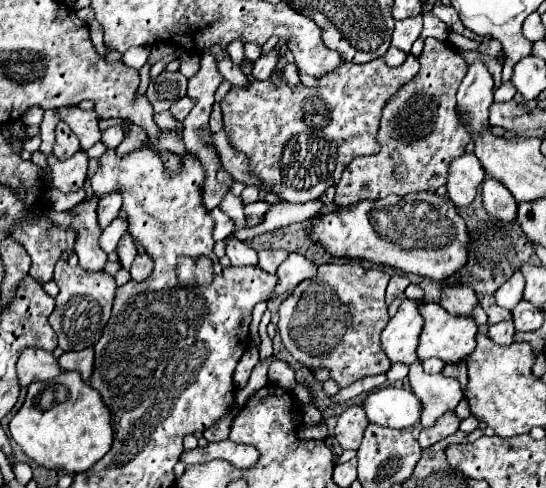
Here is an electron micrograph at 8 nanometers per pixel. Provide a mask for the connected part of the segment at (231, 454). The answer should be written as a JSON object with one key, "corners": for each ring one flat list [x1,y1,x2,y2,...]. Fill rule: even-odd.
{"corners":[[229,439,222,442,212,442,204,448,194,448,194,450,184,450,180,456,180,462,188,464,202,464,202,462,210,462,214,458,226,460,232,466,244,470,244,468,252,468,252,464,256,464,259,459,259,452,250,445,235,444]]}

